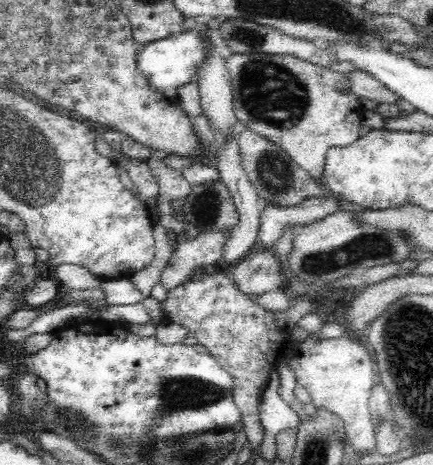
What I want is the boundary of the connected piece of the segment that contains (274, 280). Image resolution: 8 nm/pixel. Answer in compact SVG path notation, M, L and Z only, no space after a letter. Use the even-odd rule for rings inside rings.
M257 249L245 255L228 274L238 290L247 295L282 288L282 266L269 249Z

